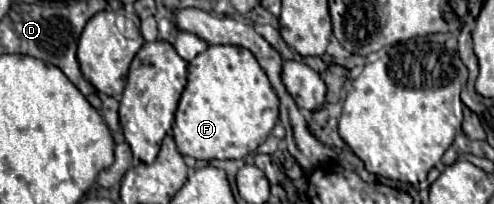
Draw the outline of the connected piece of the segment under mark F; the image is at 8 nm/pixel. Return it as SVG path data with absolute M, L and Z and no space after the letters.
M210 45L204 53L188 63L188 83L182 91L176 121L172 125L172 135L176 147L182 155L190 155L194 159L244 159L248 153L256 151L256 147L266 141L272 127L278 123L278 97L270 87L270 81L256 57L242 47L232 45Z

